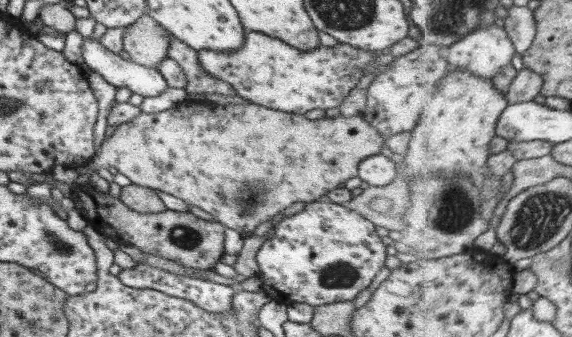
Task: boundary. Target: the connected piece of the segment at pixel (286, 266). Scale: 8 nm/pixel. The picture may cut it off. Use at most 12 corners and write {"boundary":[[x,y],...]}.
{"boundary":[[308,202],[255,251],[285,306],[353,301],[392,262],[374,224]]}

